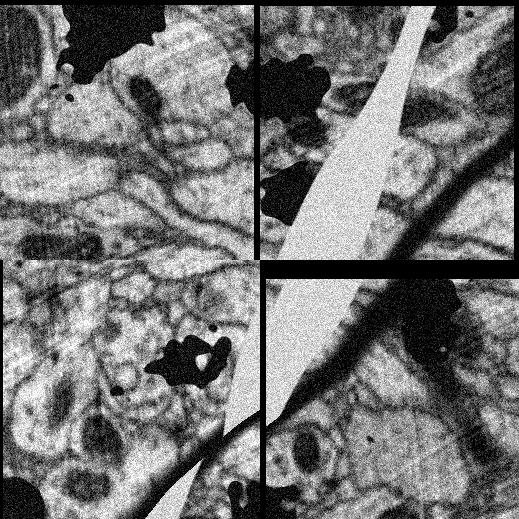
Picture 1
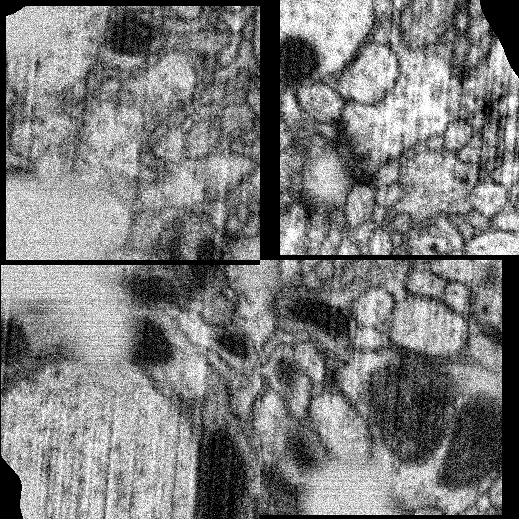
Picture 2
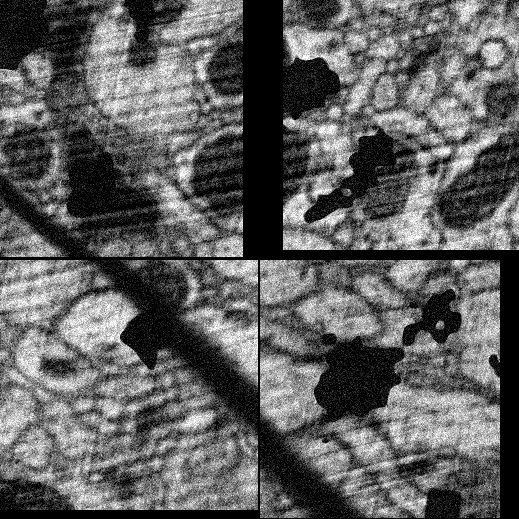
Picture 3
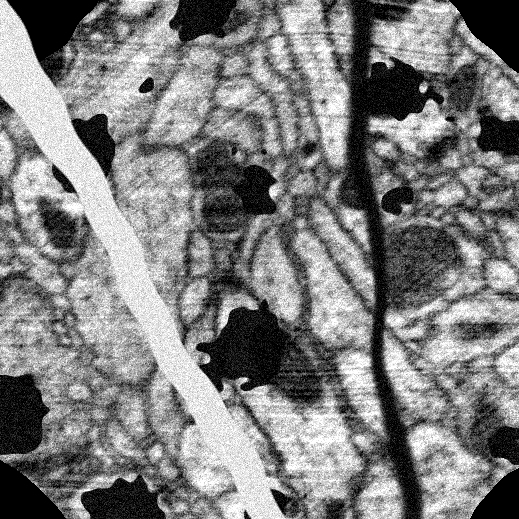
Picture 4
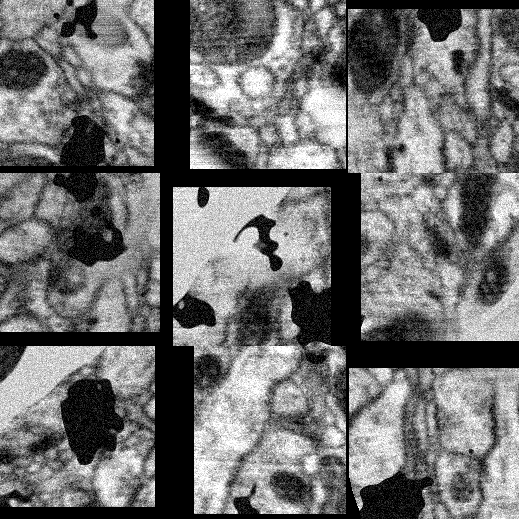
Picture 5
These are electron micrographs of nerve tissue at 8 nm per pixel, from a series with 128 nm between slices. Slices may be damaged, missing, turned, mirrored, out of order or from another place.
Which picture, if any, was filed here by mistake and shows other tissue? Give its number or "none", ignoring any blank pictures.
2

